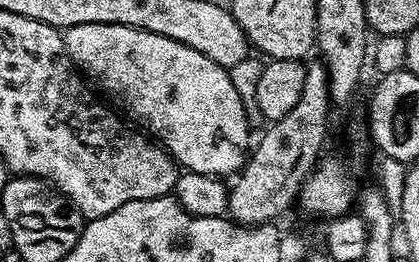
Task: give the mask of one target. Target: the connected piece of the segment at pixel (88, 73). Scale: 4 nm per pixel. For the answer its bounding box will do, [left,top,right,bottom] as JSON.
[62,23,252,177]

